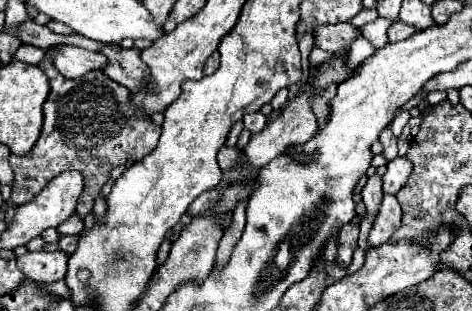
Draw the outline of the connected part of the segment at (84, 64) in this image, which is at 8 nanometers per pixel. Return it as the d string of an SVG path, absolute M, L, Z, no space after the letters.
M54 45L46 49L46 55L52 53L52 63L54 67L68 79L82 77L88 71L94 69L104 69L106 57L102 53L86 51L82 47L72 47L72 45Z

